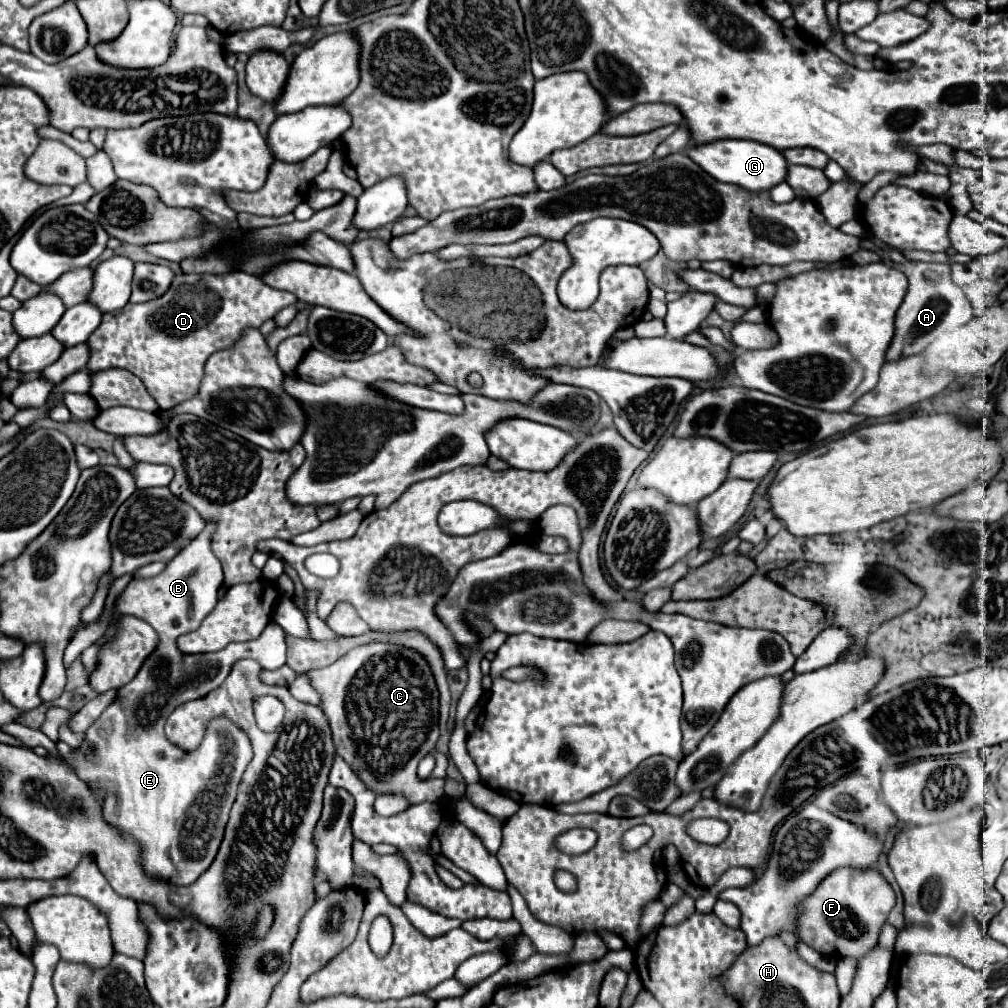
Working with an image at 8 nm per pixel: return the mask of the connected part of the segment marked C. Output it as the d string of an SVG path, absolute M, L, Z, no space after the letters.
M371 643L355 647L333 665L325 669L311 669L305 675L309 677L313 689L321 697L321 709L329 719L337 753L359 775L365 787L369 787L377 795L387 795L387 793L403 795L411 805L423 801L437 801L441 795L445 795L443 793L445 779L421 781L417 777L417 763L435 749L435 743L439 739L439 727L437 727L439 693L427 661L419 653L397 645Z

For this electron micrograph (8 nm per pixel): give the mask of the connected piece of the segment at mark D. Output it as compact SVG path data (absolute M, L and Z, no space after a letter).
M243 271L223 275L175 275L169 291L161 299L153 299L151 303L127 303L121 311L103 315L101 325L87 339L91 351L87 369L99 371L109 367L123 367L145 383L149 395L153 395L161 409L171 409L177 403L183 403L197 395L205 361L215 351L233 347L233 343L237 343L237 337L241 337L245 329L259 329L265 321L273 319L283 307L295 303L297 297L289 295L289 291L269 287L259 277L253 277Z

